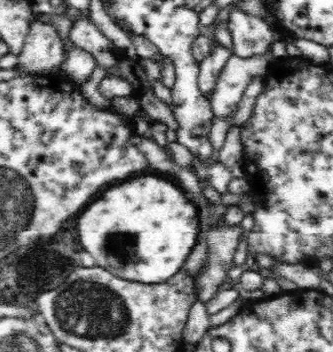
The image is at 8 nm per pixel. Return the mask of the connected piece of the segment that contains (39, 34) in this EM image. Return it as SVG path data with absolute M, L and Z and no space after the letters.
M32 21L19 56L19 65L28 72L56 71L69 60L56 29L41 21Z

